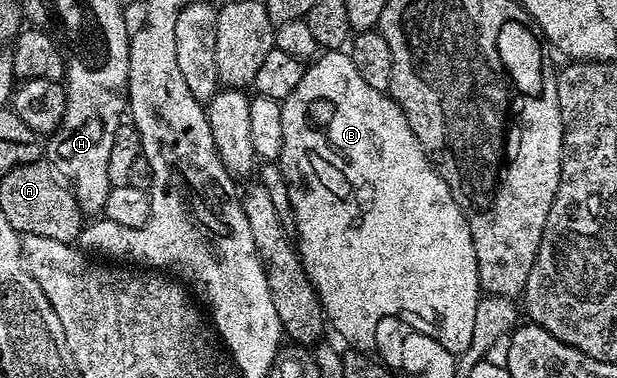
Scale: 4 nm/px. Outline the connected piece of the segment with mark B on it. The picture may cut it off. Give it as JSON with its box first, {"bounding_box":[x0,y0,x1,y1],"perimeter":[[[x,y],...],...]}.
{"bounding_box":[280,51,480,355],"perimeter":[[[326,51],[313,63],[306,65],[304,79],[300,79],[296,91],[292,91],[292,95],[288,95],[282,102],[282,123],[284,139],[280,164],[284,179],[288,183],[288,195],[292,199],[296,248],[302,259],[302,269],[316,291],[329,328],[334,328],[347,341],[347,346],[366,351],[373,346],[374,332],[380,319],[396,316],[411,330],[431,336],[455,355],[465,354],[472,343],[472,331],[476,327],[476,307],[480,300],[476,247],[472,243],[466,217],[460,211],[456,199],[452,199],[452,191],[448,191],[446,181],[440,179],[440,175],[430,164],[416,135],[412,135],[412,127],[408,127],[408,119],[404,119],[402,108],[395,103],[393,97],[368,87],[368,83],[360,79],[360,71],[354,69],[349,52]]]}

